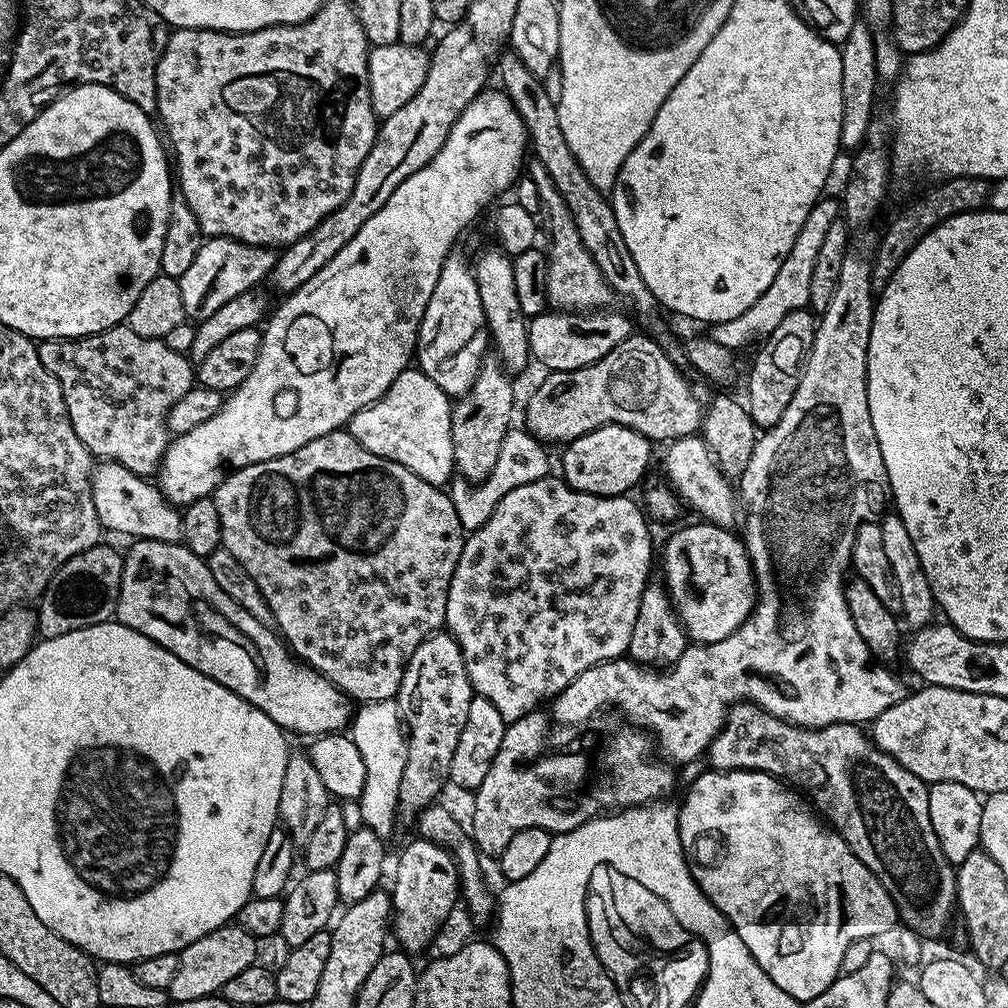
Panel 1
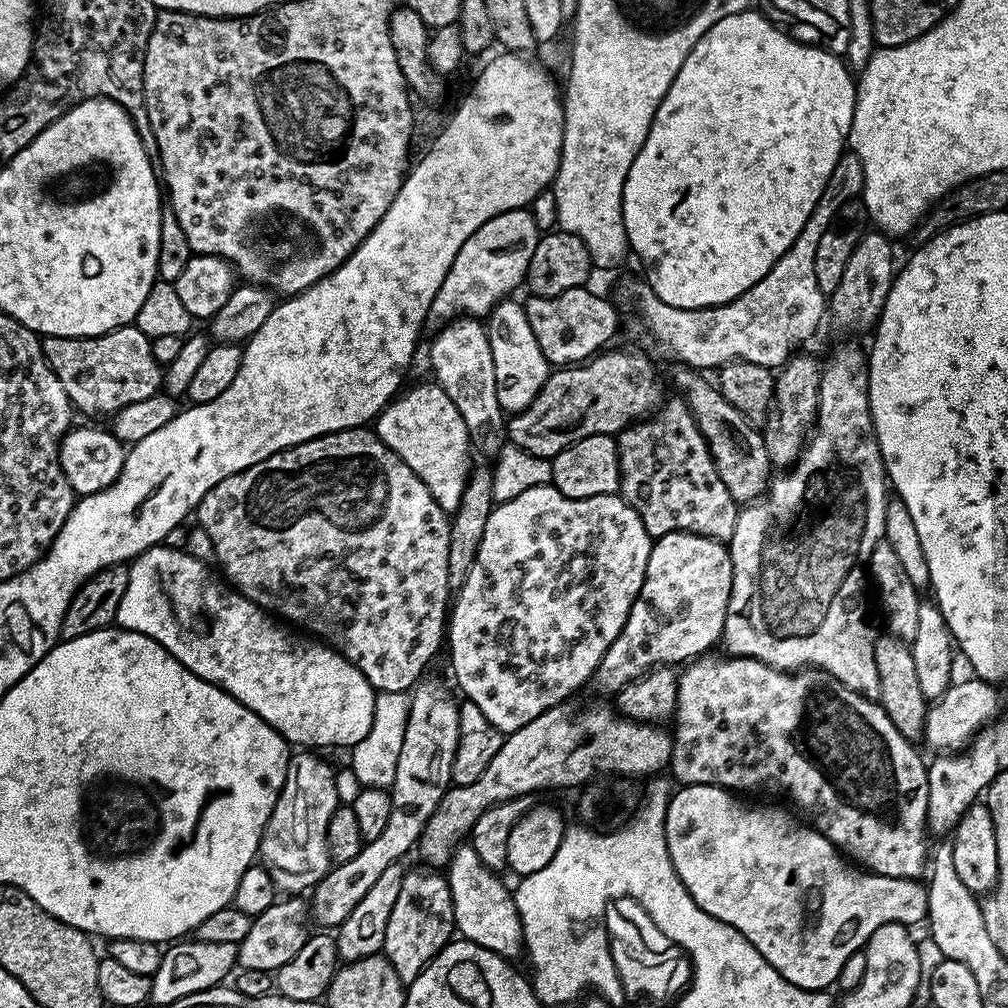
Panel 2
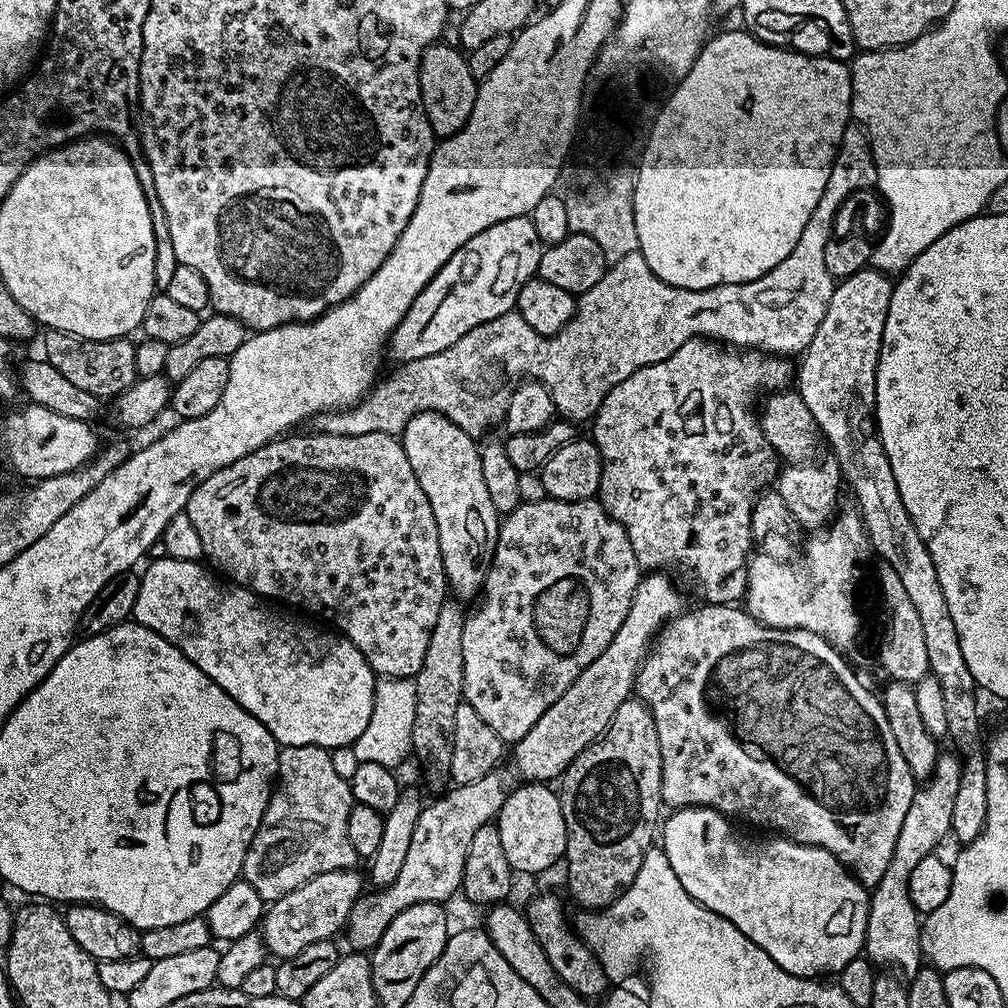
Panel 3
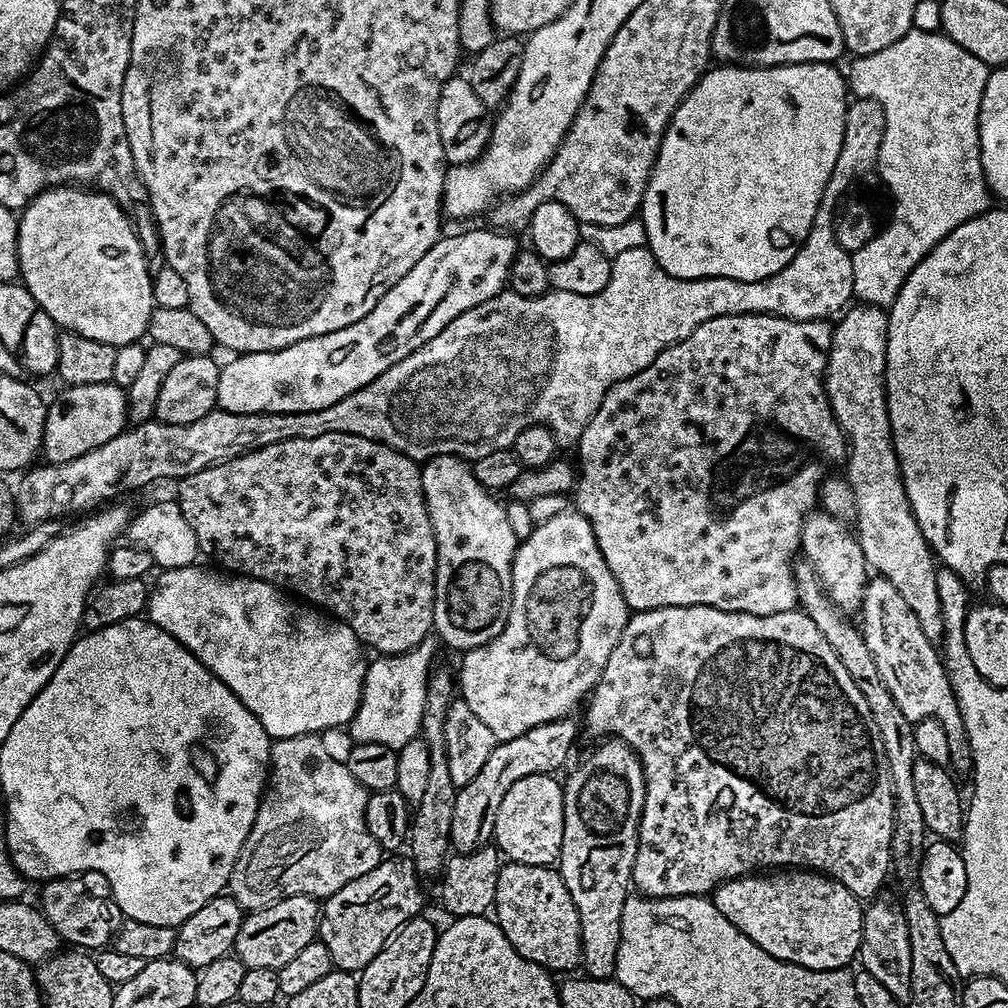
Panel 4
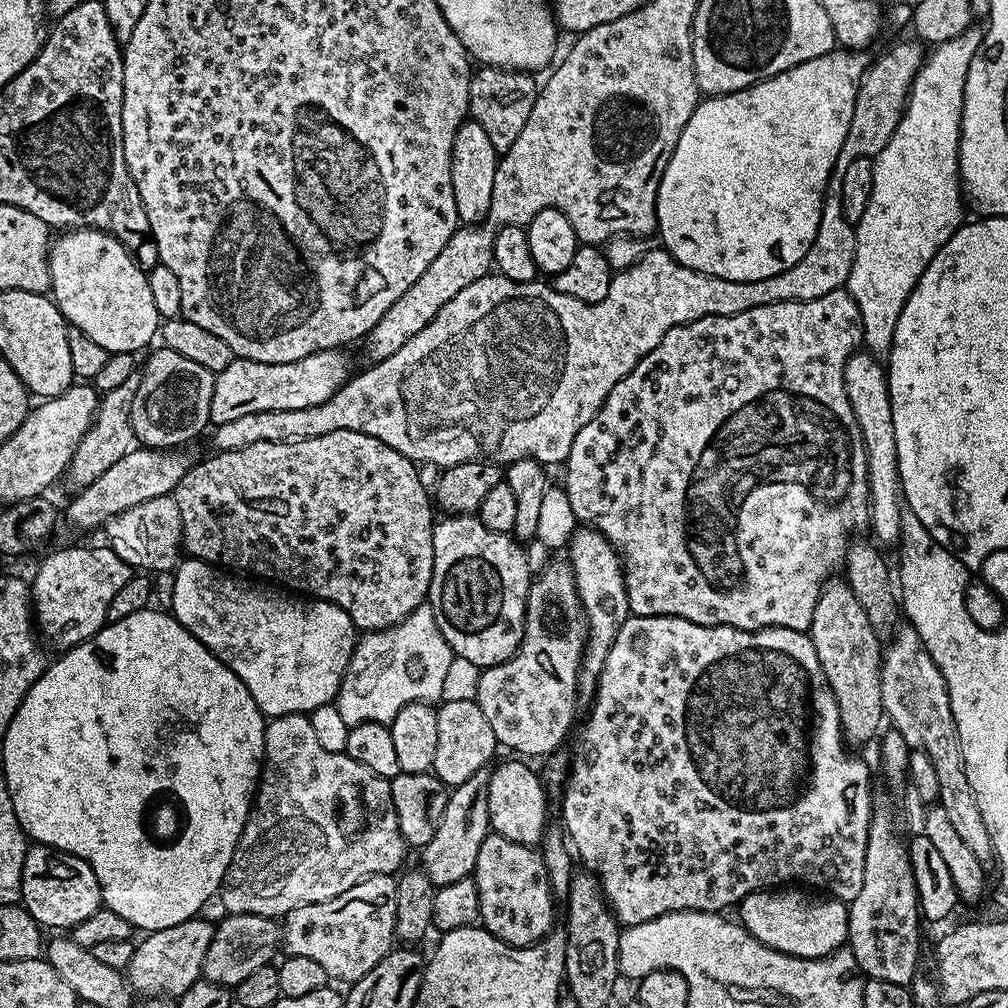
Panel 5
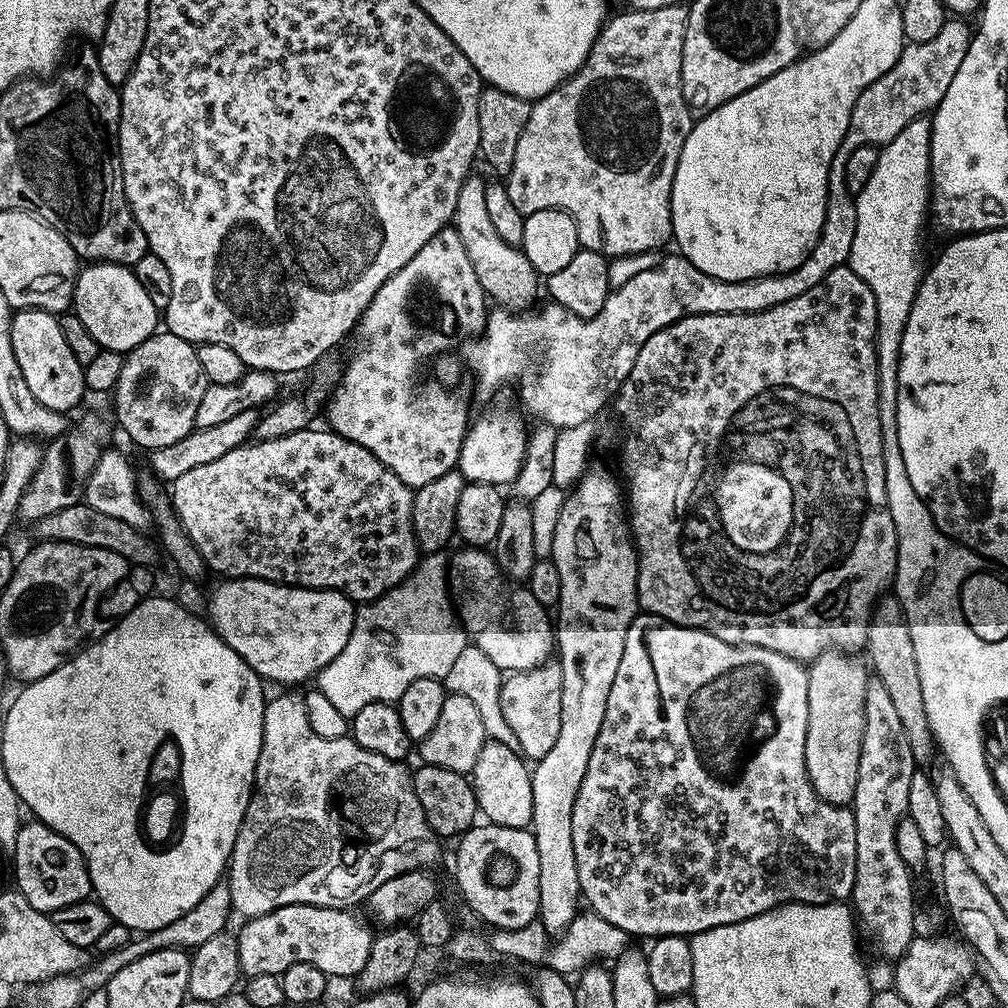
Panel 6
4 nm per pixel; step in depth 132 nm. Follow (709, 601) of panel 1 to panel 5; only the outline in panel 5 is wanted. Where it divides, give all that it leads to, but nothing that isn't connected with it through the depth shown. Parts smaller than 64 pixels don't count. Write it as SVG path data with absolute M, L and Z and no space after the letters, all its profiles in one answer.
M488 768L478 770L474 778L466 778L458 787L451 789L446 802L446 810L442 810L442 822L438 830L434 830L434 838L419 853L419 863L422 870L430 878L430 882L437 888L450 886L450 882L458 882L458 878L472 876L476 871L478 862L478 850L482 847L482 842L490 835L490 806L488 805L488 777L490 775Z

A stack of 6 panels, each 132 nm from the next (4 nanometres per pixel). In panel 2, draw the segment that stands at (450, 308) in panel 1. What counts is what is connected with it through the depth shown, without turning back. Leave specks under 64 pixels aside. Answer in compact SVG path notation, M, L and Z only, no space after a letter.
M457 318L445 323L432 340L428 360L432 363L435 383L458 406L462 422L466 422L473 449L495 458L506 443L506 413L498 406L498 390L494 382L494 354L490 354L487 327L476 318Z

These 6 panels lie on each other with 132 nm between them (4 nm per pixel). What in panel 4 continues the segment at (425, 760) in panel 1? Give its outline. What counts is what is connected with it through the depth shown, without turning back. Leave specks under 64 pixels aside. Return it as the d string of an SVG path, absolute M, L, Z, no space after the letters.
M291 896L276 900L270 906L249 911L238 930L234 955L245 968L279 970L311 942L317 939L321 905L311 896Z

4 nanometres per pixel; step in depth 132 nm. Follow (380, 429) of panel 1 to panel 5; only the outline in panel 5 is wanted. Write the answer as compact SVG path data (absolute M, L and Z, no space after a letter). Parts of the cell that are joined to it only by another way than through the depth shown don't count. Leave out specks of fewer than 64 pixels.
M448 514L435 521L434 570L428 587L427 603L442 630L442 638L452 647L453 657L473 664L476 670L493 668L506 662L520 649L524 637L524 619L528 591L534 573L527 566L525 549L509 533L490 530L476 514Z

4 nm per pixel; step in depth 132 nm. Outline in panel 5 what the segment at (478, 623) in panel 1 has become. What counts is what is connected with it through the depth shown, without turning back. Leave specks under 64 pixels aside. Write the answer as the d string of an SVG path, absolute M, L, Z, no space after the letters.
M550 562L535 573L528 591L520 649L506 662L483 669L474 693L476 704L486 714L486 722L490 722L490 730L494 730L497 745L524 758L551 757L567 738L576 716L586 621L572 565L563 563Z

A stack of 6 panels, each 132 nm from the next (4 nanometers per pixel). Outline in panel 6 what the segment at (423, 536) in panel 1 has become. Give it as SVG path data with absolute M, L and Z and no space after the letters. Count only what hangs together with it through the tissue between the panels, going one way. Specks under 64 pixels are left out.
M309 426L294 434L286 434L286 438L274 438L273 440L257 440L247 444L241 444L239 448L230 450L222 458L215 462L209 462L206 466L194 466L194 470L182 474L182 478L171 481L170 501L173 511L176 512L180 525L188 533L189 539L198 554L204 560L209 569L216 572L224 572L225 577L249 576L259 580L269 580L275 584L289 584L295 588L329 588L335 592L341 592L343 596L349 596L353 602L367 602L377 600L391 588L397 588L403 580L407 580L416 571L418 563L418 549L414 538L414 526L412 525L412 493L408 488L370 450L342 438L337 432L323 430L319 432L316 426Z

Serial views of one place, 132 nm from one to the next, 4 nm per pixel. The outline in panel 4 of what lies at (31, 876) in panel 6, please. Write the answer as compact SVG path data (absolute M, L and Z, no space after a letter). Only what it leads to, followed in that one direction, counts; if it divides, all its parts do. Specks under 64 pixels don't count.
M60 876L57 880L49 880L40 892L38 907L44 917L54 926L65 945L75 946L80 950L100 950L111 945L112 937L118 927L118 909L111 899L103 900L100 896L88 892L83 879L76 876Z

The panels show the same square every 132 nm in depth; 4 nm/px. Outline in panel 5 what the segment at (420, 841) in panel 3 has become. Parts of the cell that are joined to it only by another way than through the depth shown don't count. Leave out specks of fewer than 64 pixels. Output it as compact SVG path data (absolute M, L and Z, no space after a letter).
M391 875L371 876L326 902L314 902L310 906L290 910L282 920L282 948L289 956L314 958L314 962L319 962L333 981L355 982L370 974L370 970L374 970L374 966L378 966L378 962L392 951L396 940L395 913L396 880Z

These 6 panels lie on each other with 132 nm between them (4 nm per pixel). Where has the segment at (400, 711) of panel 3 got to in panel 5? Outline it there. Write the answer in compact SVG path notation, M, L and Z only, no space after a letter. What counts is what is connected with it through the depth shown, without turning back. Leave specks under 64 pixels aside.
M431 607L416 608L394 626L381 632L364 632L357 639L348 673L342 678L340 693L334 701L338 714L350 726L362 722L391 725L402 706L419 700L436 702L445 695L444 683L452 663L452 647L442 638Z

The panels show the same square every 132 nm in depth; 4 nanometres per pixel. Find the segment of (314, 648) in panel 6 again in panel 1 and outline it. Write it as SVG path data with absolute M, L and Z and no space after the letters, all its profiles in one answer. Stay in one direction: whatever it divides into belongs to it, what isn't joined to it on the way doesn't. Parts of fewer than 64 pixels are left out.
M137 539L132 545L134 545L133 548L129 552L126 552L124 556L122 590L120 591L115 614L115 619L119 623L130 626L142 634L146 634L146 638L150 638L158 646L170 650L170 654L182 658L182 662L194 666L194 670L206 674L206 678L214 678L214 682L226 686L231 692L238 694L243 700L250 702L258 710L265 712L285 733L293 734L292 732L297 732L300 736L317 738L323 736L325 733L339 733L341 730L349 727L354 715L354 708L350 703L349 697L345 696L339 688L334 687L323 674L309 668L307 664L297 659L290 651L288 645L284 643L283 639L277 636L277 633L269 625L258 622L258 618L254 618L254 614L242 610L242 606L238 606L238 602L234 602L234 598L230 598L230 594L226 594L226 590L222 590L222 586L218 586L218 582L214 582L214 574L210 574L207 563L201 557L195 556L191 550L180 542L167 544L166 541Z

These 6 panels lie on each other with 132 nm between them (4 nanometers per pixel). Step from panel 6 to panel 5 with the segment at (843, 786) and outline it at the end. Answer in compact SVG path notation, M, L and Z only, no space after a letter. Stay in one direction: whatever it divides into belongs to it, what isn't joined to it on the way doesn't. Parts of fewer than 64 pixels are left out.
M833 579L820 593L818 602L814 606L814 618L810 635L814 642L814 650L818 654L818 662L832 688L834 698L838 702L840 711L840 725L844 727L847 743L864 744L867 740L875 741L881 731L880 720L885 719L884 703L882 702L882 678L880 665L882 663L882 640L878 637L878 629L866 618L866 610L862 610L858 598L854 598L854 590L850 590L843 579Z

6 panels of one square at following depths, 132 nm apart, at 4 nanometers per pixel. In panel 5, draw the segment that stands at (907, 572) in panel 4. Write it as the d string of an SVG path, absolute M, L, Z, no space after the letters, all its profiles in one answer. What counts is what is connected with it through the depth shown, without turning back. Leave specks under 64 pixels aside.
M858 350L849 358L844 367L844 389L850 406L854 410L854 418L862 430L864 449L868 459L868 485L872 511L870 532L873 532L871 535L881 545L895 545L900 539L902 489L898 470L898 446L894 442L892 403L888 393L888 373L885 365L871 352Z

